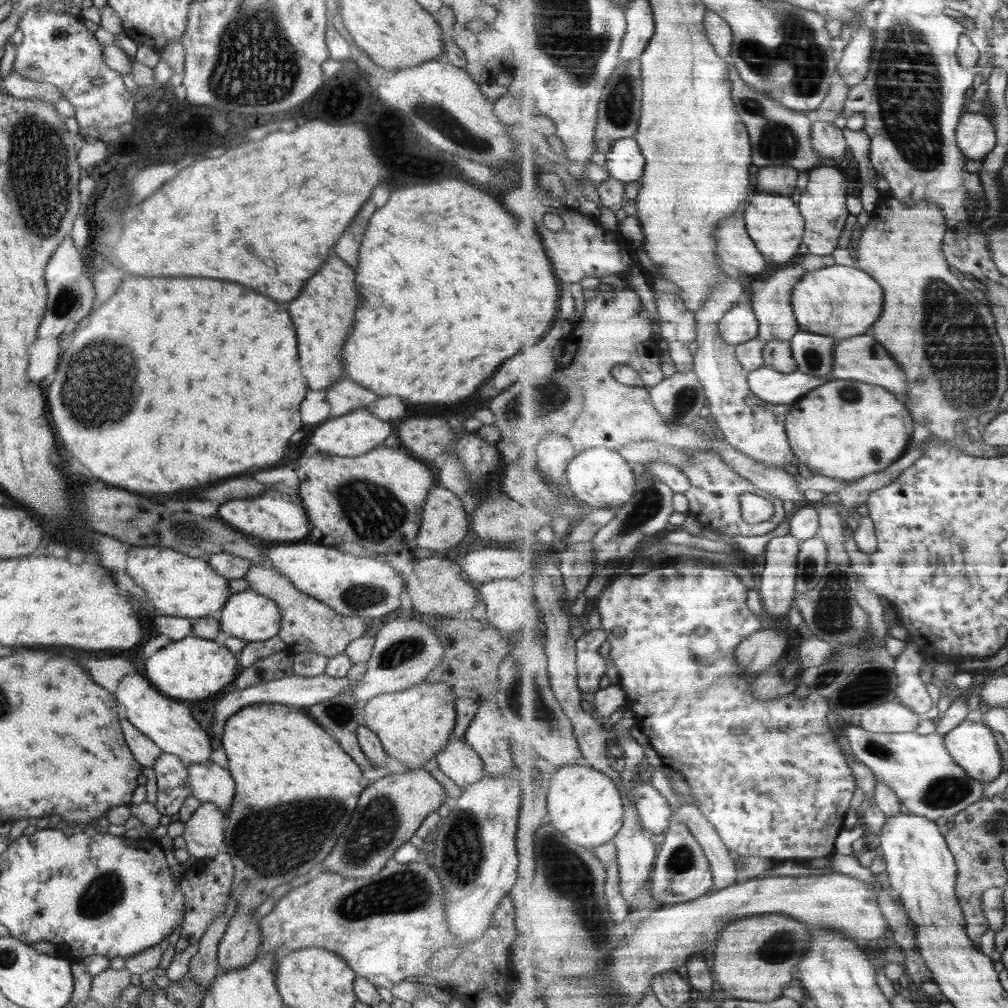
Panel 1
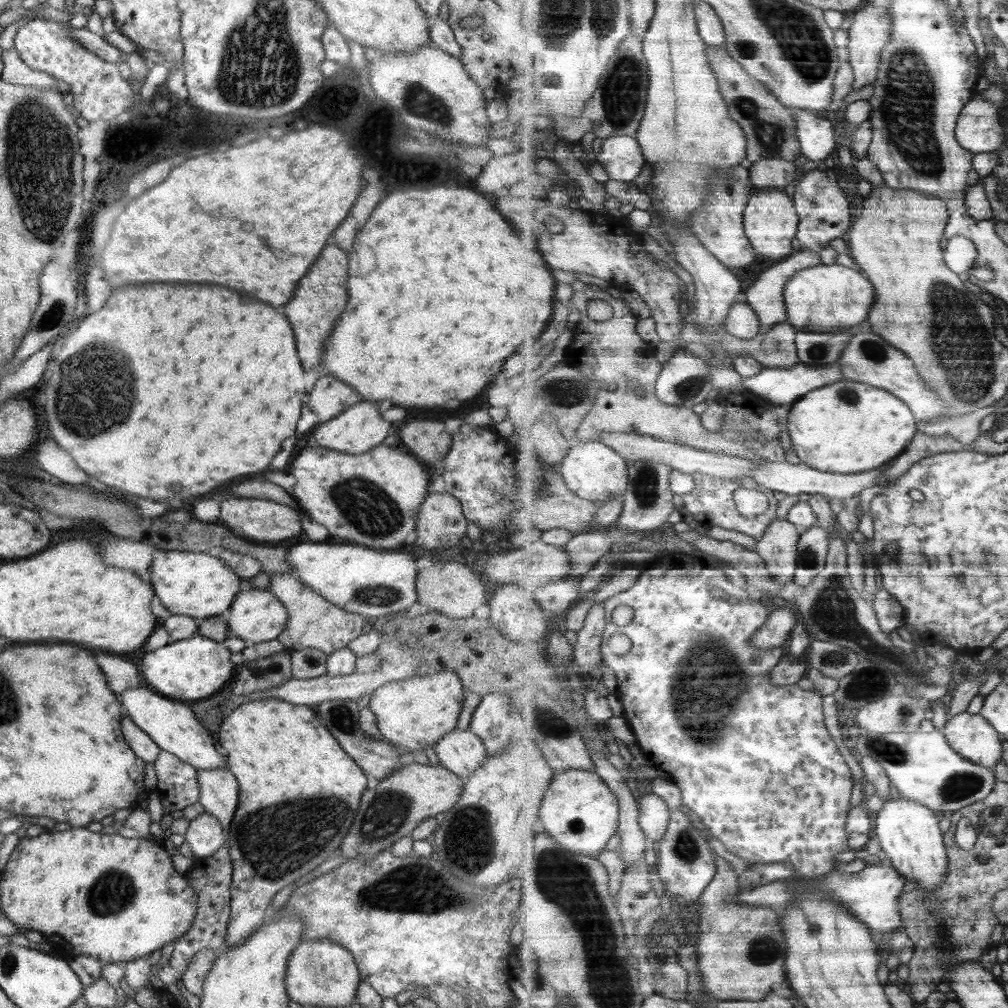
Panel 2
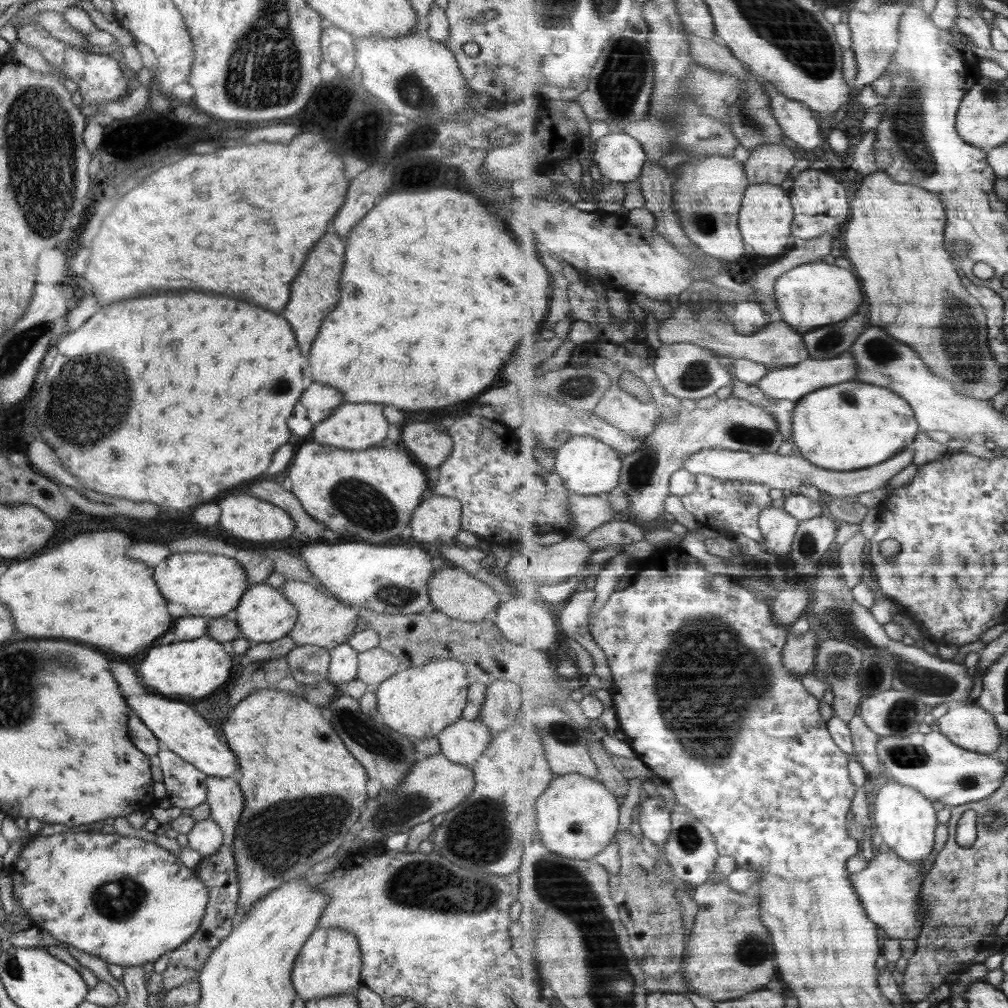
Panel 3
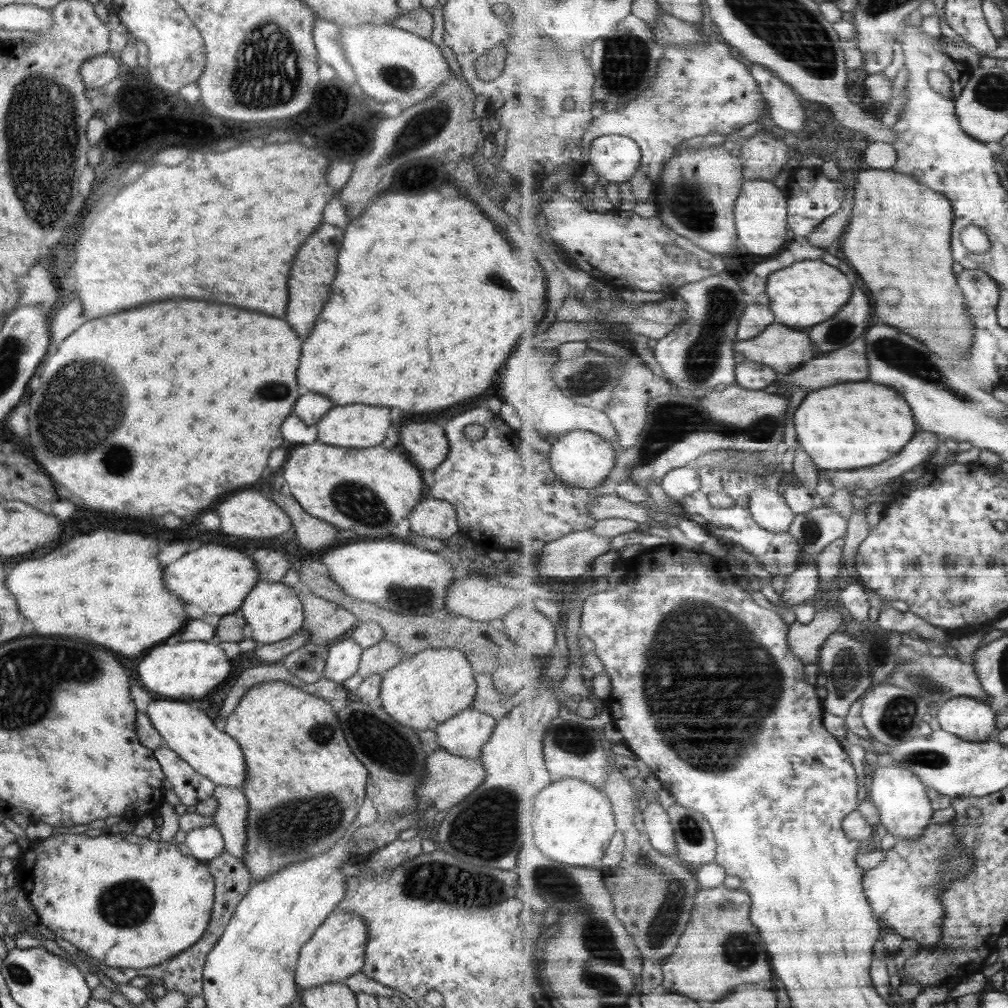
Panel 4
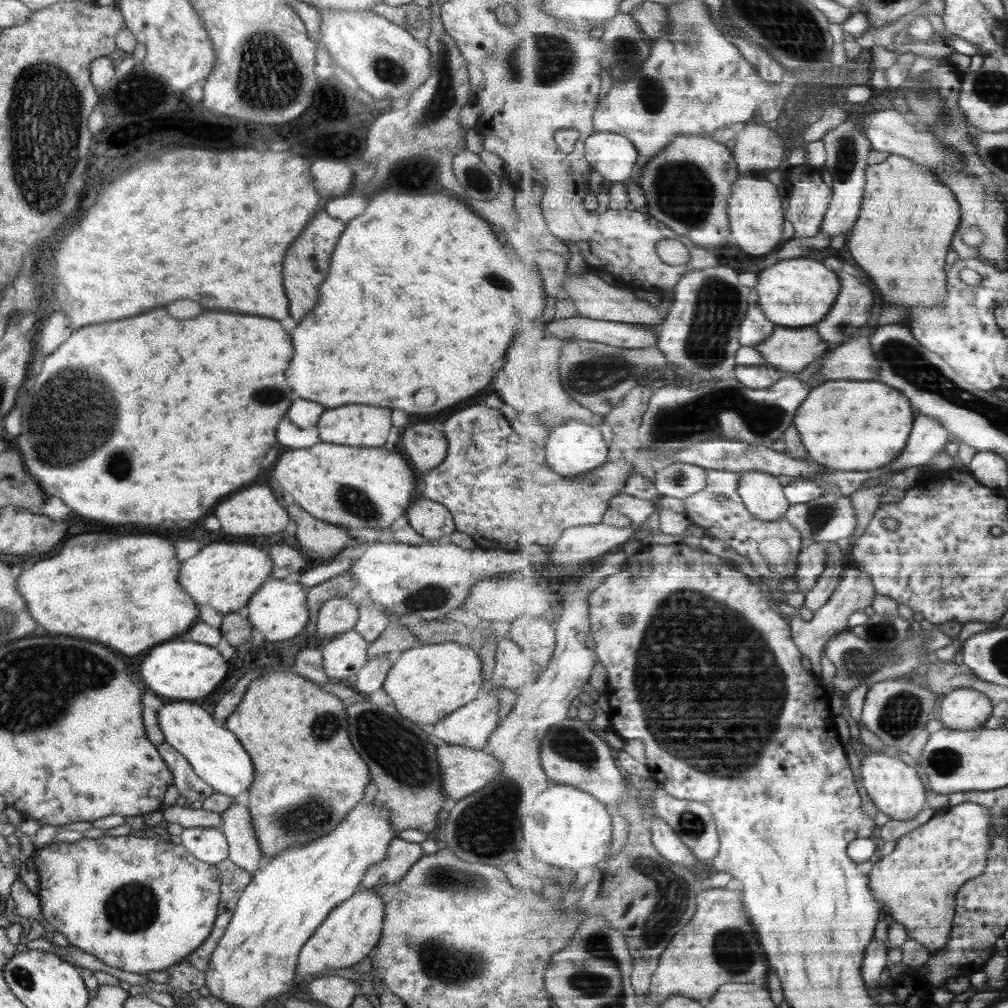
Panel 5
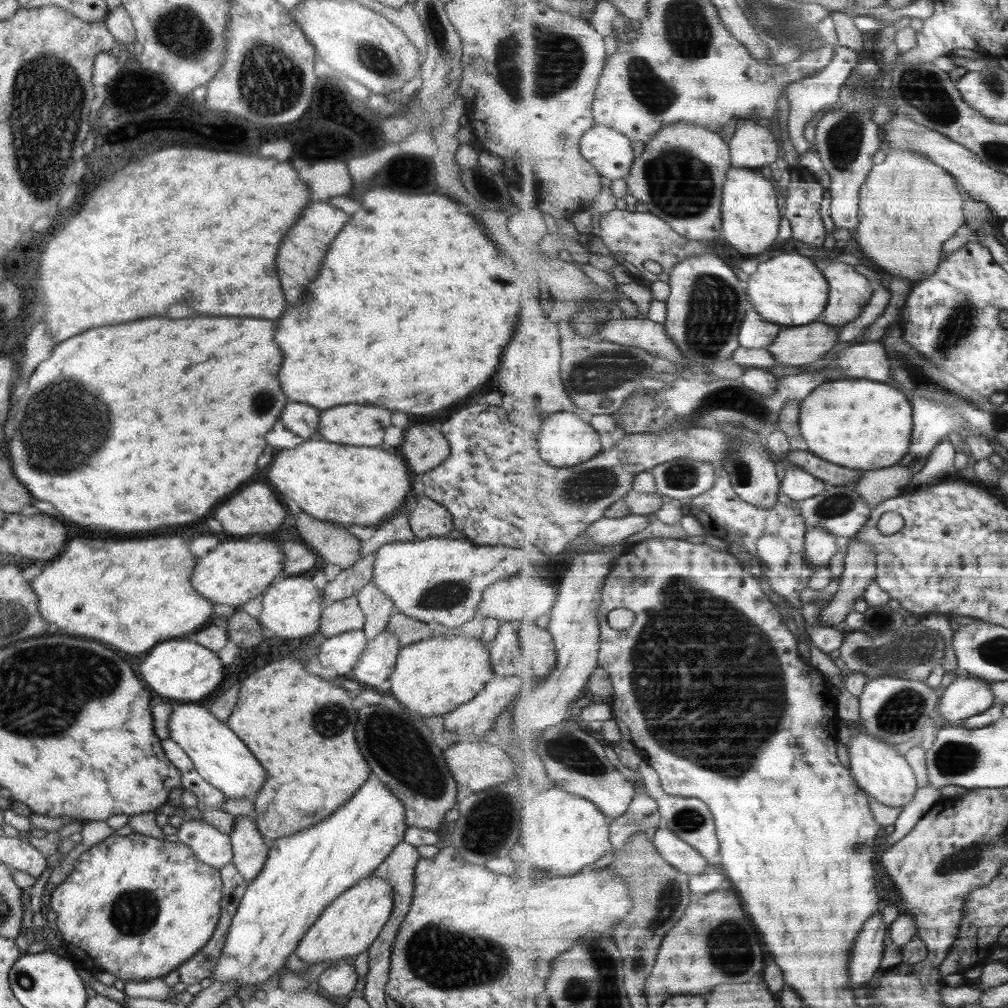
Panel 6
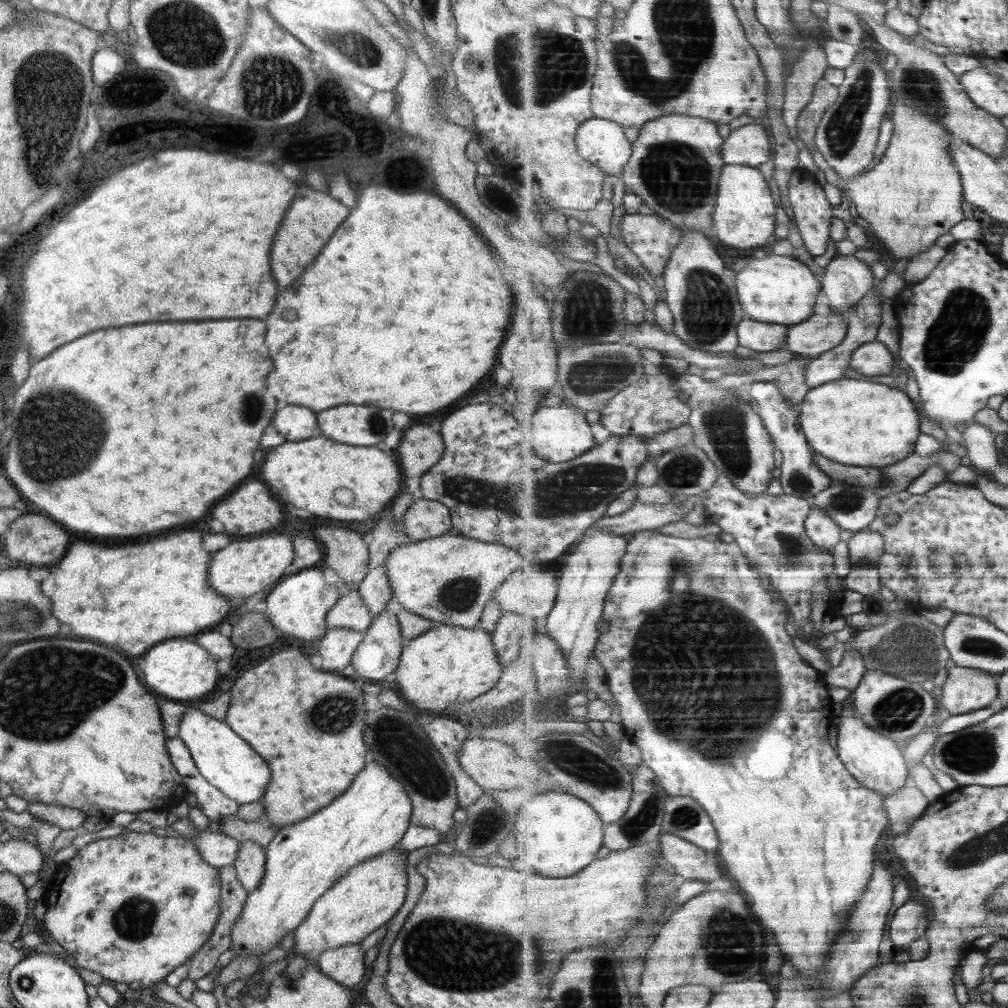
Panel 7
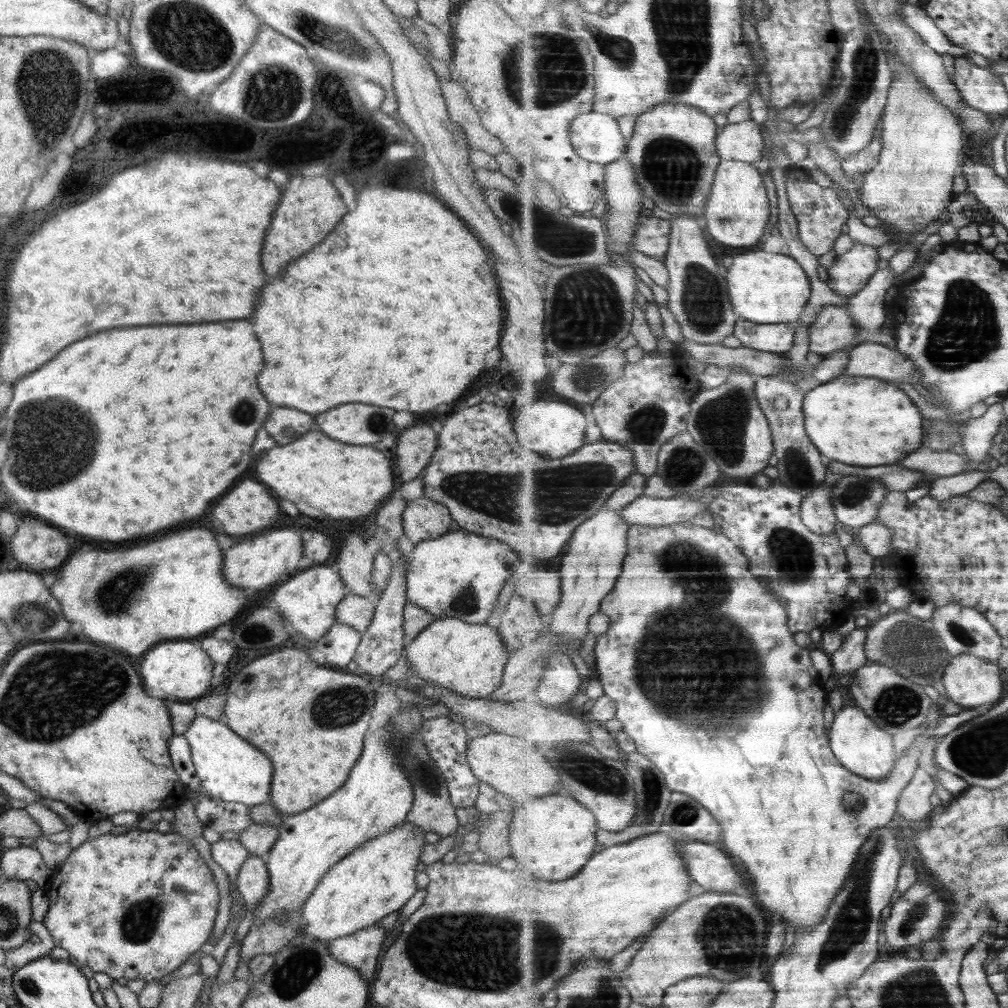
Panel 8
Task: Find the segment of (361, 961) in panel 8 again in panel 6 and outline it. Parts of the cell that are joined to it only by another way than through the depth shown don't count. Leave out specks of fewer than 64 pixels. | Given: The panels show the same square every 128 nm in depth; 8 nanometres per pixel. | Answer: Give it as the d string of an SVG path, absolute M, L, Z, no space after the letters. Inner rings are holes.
M343 958L324 970L316 980L327 998L336 999L348 996L356 988L358 979L354 963L350 962L350 958Z

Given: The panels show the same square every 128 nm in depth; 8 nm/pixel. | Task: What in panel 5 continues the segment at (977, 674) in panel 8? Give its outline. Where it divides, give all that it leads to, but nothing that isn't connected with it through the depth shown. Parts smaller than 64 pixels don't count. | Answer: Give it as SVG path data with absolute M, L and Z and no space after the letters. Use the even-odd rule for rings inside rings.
M960 688L942 697L941 720L954 730L976 730L986 726L996 703L982 691Z

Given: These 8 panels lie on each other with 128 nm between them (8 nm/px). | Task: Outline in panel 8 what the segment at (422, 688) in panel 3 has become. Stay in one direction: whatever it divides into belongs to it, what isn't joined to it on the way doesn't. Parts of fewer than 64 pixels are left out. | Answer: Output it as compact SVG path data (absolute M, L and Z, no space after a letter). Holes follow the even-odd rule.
M450 617L436 619L406 644L406 657L414 669L415 678L422 682L438 685L466 698L484 699L502 684L503 671L509 652L494 622L489 624L468 624Z

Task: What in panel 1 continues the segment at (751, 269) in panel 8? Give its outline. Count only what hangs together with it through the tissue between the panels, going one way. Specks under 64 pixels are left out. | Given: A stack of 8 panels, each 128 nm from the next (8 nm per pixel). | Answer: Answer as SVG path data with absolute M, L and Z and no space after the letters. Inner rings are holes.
M832 265L824 270L808 274L800 288L794 290L795 313L804 331L836 336L836 338L854 338L866 334L884 312L884 288L868 272L852 266Z

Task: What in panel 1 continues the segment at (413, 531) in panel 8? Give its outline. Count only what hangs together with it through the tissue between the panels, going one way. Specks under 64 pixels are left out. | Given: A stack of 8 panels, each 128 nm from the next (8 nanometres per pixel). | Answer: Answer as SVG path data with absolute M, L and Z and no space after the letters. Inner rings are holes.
M432 487L423 504L421 525L413 546L444 550L466 536L467 513L460 499L447 488Z

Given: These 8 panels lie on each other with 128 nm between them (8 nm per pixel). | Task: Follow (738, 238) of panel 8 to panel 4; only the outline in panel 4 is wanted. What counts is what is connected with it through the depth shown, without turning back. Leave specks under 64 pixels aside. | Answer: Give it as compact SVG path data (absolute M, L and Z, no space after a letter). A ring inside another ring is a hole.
M768 180L746 181L736 208L736 224L738 224L739 239L756 254L768 256L782 252L788 236L788 196Z

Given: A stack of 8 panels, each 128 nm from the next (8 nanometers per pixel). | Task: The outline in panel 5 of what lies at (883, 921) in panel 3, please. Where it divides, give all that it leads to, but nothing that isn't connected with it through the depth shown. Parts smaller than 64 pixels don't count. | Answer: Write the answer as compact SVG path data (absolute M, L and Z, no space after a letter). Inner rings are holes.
M976 802L938 809L923 825L902 835L896 850L874 863L870 874L871 889L883 907L890 911L890 920L906 925L912 939L925 945L930 952L939 952L951 941L955 916L958 912L960 889L970 880L984 874L993 845L995 823L990 809Z

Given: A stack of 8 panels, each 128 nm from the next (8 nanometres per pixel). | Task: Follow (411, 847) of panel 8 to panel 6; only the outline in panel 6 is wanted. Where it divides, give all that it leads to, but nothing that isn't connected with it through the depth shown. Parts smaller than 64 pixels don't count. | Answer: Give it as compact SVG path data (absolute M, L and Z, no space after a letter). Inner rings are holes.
M375 872L361 878L346 892L339 894L314 924L311 924L295 948L296 956L311 965L322 964L327 960L336 962L366 952L375 942L382 927L390 920L394 906L393 898L392 887L385 878L375 876Z

